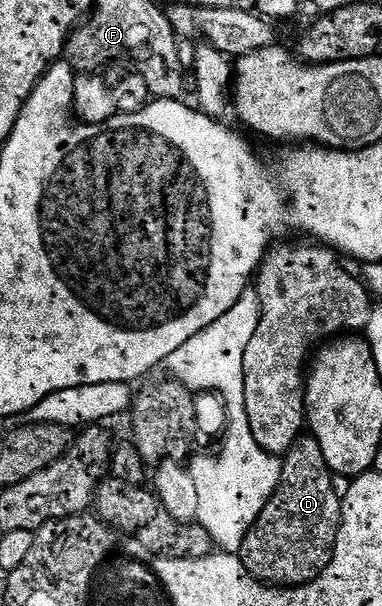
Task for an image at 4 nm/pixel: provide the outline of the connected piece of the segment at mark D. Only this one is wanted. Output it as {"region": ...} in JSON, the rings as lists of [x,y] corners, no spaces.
{"region":[[[301,435],[284,453],[281,481],[247,530],[239,553],[243,566],[255,579],[279,588],[297,588],[327,570],[341,525],[342,497],[337,495],[333,478],[313,435]]]}

